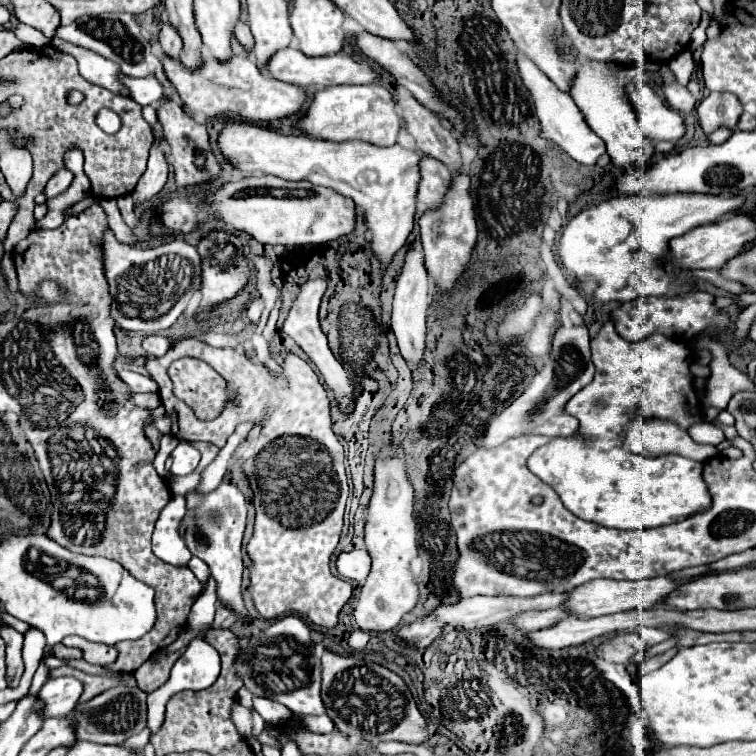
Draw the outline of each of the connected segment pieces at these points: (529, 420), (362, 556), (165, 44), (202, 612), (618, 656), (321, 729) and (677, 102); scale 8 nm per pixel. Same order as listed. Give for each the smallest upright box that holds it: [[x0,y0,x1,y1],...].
[[484,325,594,447],[336,549,370,583],[160,23,182,59],[188,577,216,629],[598,633,646,663],[302,715,334,733],[662,83,696,115]]

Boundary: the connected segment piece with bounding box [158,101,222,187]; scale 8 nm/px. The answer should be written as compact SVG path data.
M162 101L162 107L158 109L158 121L164 127L164 137L170 145L170 163L174 167L174 175L176 175L176 185L178 187L194 187L194 185L202 185L208 183L212 179L216 179L220 175L220 163L210 147L208 141L208 131L204 125L198 125L192 117L188 117L184 113L182 107L178 107L174 101Z

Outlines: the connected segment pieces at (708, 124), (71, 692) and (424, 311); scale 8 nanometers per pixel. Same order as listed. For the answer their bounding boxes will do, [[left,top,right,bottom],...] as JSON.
[[698,93,742,135],[40,677,84,717],[392,249,430,375]]

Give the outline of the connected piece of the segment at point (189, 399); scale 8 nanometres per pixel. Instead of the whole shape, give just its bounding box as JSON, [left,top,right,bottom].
[168,359,228,421]

